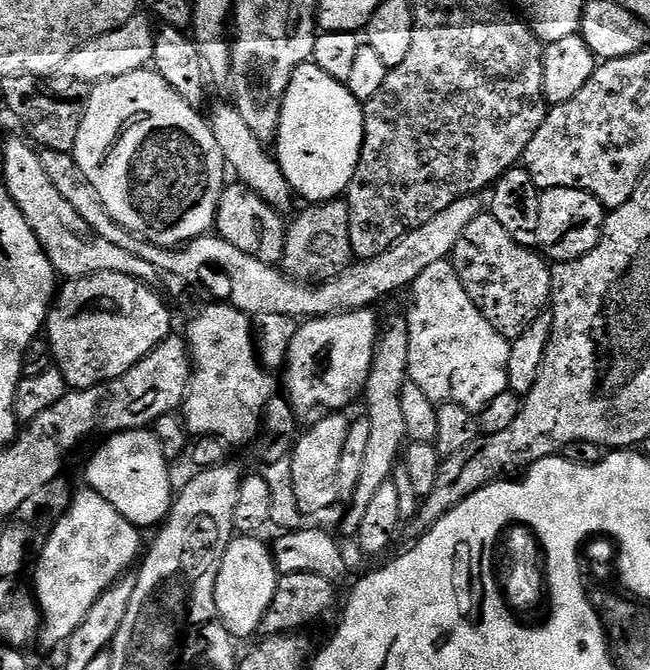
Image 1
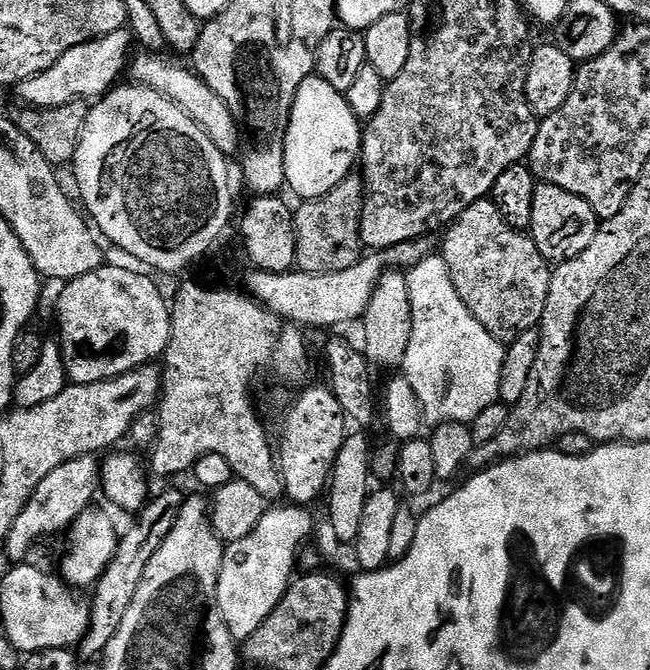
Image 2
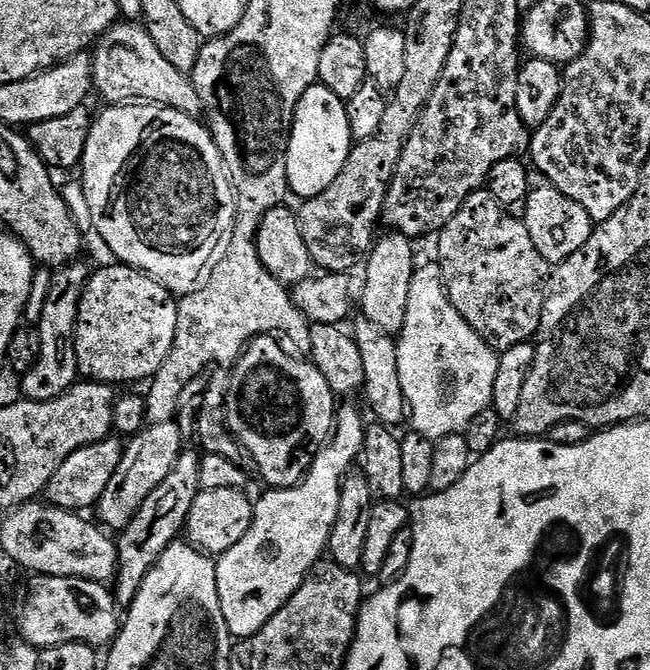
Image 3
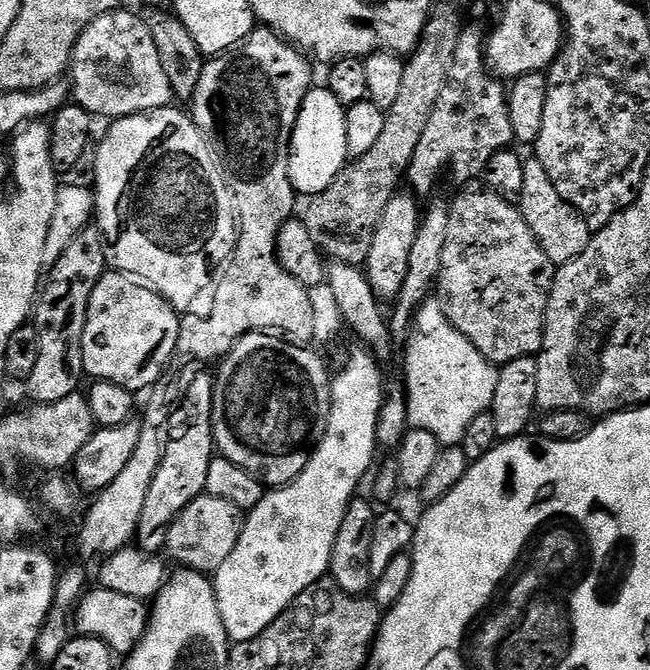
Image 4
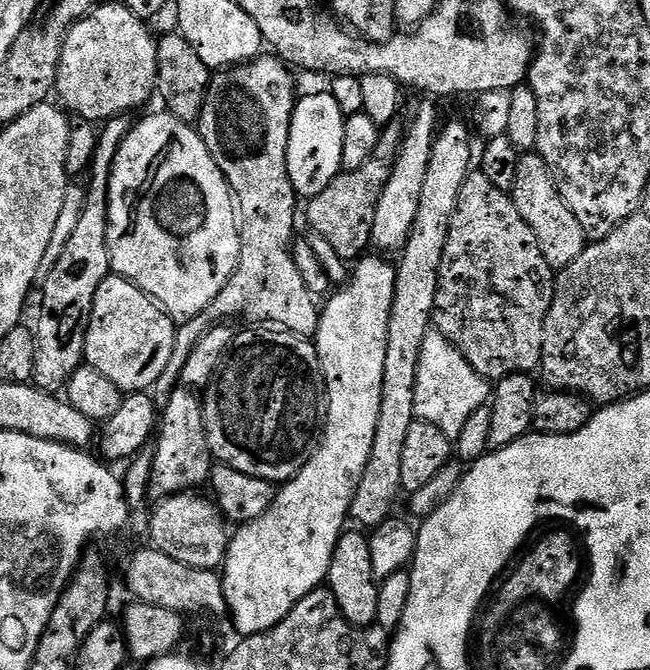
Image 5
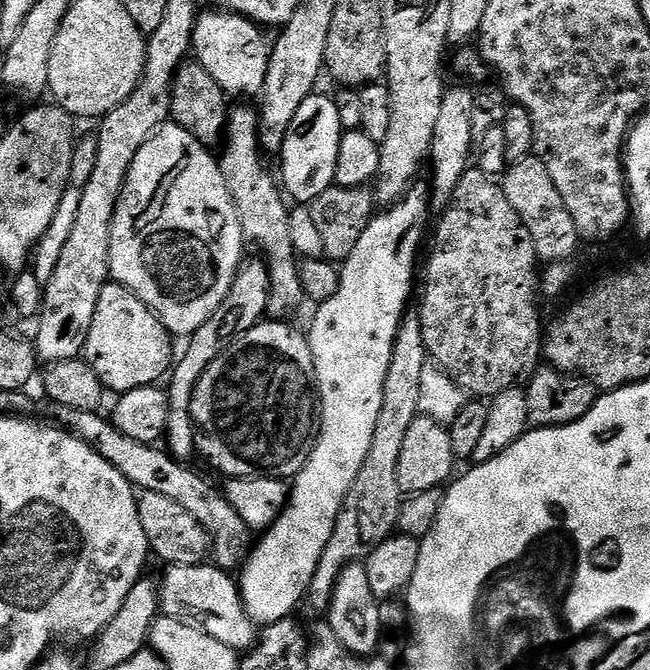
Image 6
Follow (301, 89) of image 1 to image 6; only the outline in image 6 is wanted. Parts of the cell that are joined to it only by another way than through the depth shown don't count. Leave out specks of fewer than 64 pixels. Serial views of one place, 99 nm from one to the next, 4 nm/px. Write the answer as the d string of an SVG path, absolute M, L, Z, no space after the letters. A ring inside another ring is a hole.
M310 95L306 102L302 102L302 106L298 106L298 114L294 114L294 122L290 122L284 139L284 149L278 153L278 160L284 163L280 168L281 173L279 172L283 191L304 206L311 205L312 201L318 198L318 194L333 187L342 135L335 99L331 95L320 95Z

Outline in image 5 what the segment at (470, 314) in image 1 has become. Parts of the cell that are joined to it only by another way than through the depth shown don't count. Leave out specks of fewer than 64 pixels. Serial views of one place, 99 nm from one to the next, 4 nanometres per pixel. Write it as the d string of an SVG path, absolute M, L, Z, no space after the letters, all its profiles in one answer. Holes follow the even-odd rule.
M430 330L426 342L422 342L422 354L418 354L418 382L414 382L414 410L416 419L438 426L446 438L455 442L466 426L474 410L485 407L490 400L489 381L482 378L462 358L462 354L440 332Z

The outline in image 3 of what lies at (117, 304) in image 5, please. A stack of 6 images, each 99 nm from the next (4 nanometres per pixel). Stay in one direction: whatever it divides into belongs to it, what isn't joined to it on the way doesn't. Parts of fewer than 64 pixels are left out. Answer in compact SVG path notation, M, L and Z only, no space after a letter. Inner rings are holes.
M112 262L109 268L100 268L91 273L88 277L88 284L84 288L84 293L80 299L78 306L78 318L76 319L76 361L80 367L79 375L87 378L92 382L101 384L111 384L119 386L119 384L132 384L135 380L151 381L156 371L162 366L162 362L166 362L166 358L170 354L170 346L174 346L174 329L172 328L172 312L178 303L177 297L169 292L167 288L162 287L154 278L150 278L144 272L138 271L137 268L130 268L126 264Z

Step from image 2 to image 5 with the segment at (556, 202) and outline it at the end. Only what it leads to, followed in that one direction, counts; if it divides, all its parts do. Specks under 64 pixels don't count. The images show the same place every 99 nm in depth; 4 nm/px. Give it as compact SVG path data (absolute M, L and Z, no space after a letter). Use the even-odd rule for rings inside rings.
M533 150L521 155L518 162L518 178L514 178L511 193L514 206L518 206L518 214L534 230L534 238L538 238L538 246L542 250L542 258L553 270L570 266L578 254L582 254L586 247L586 237L582 226L578 226L578 218L566 206L562 194L556 185L556 177L552 174L552 167L540 157L540 153Z

